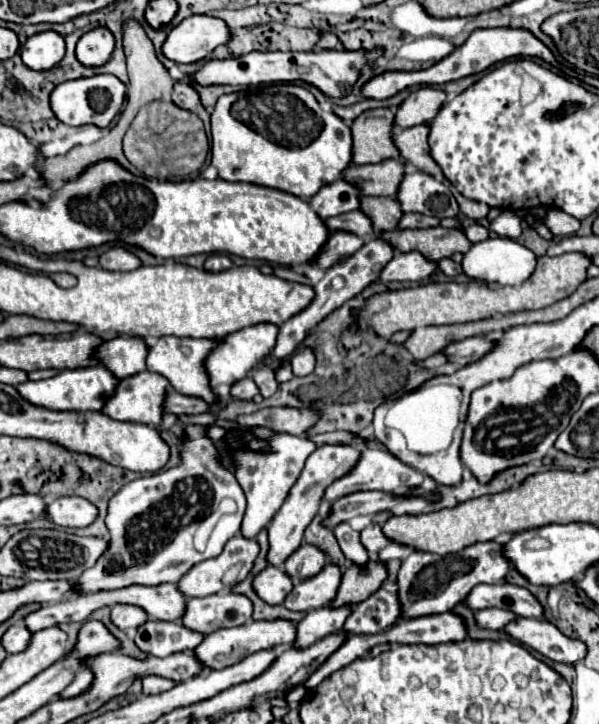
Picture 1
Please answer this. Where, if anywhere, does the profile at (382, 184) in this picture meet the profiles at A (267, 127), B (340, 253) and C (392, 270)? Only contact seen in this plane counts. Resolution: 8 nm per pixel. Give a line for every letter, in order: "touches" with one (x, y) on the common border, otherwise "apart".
A: touches (343, 169)
B: apart
C: apart

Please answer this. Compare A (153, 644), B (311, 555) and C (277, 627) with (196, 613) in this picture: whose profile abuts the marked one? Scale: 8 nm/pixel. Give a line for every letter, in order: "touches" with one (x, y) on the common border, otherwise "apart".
A: touches (190, 628)
B: apart
C: touches (227, 627)

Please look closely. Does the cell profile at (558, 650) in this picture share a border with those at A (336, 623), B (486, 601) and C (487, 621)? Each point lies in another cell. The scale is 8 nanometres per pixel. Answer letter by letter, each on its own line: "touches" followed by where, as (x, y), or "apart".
A: apart
B: touches (530, 617)
C: touches (508, 622)

